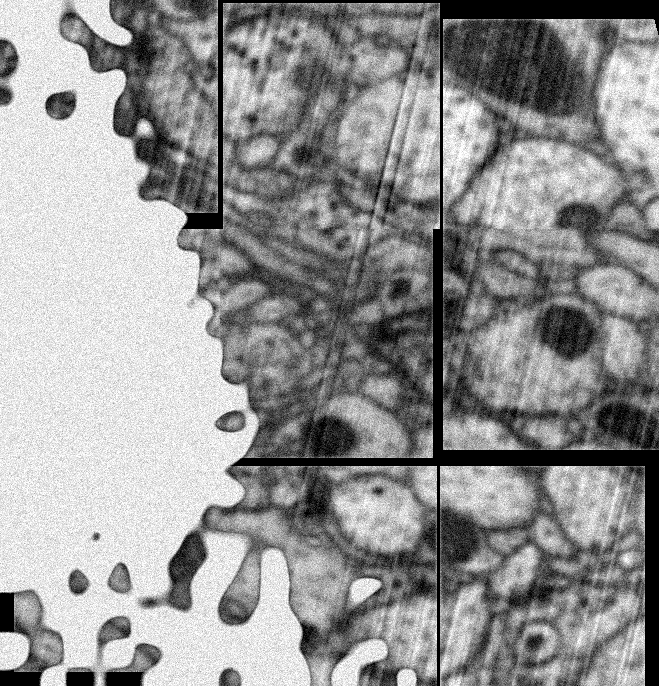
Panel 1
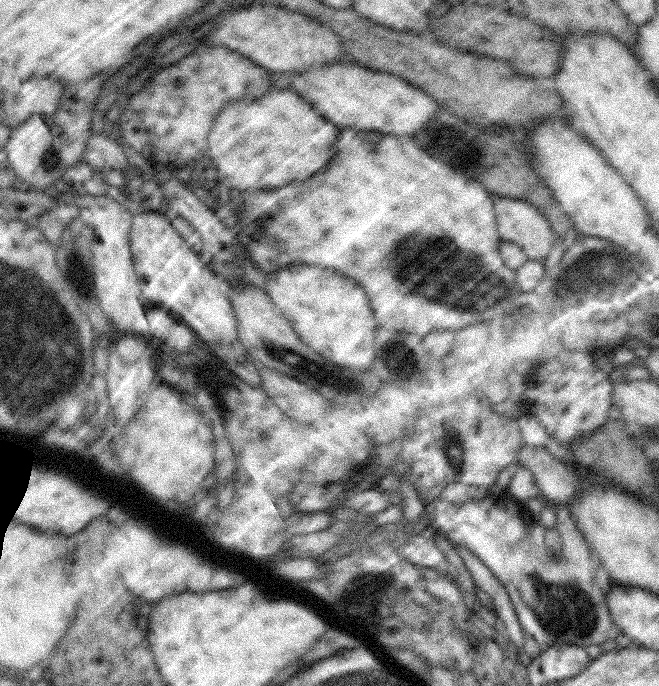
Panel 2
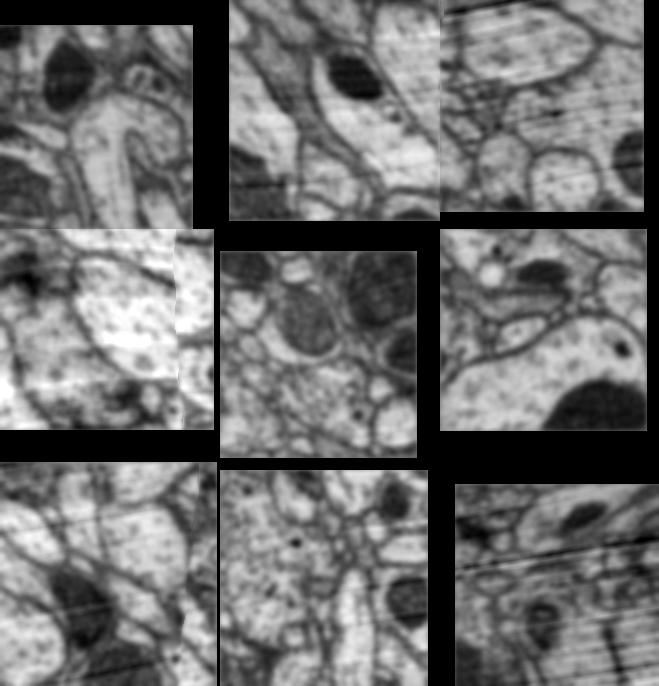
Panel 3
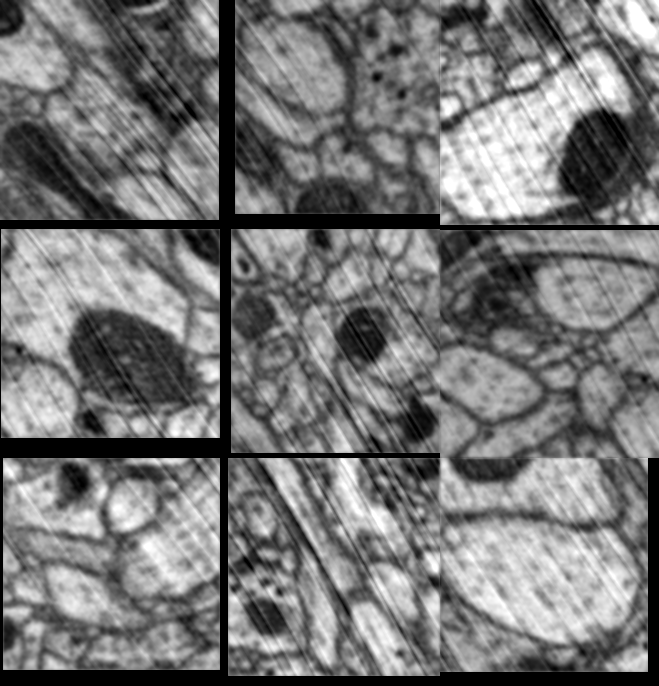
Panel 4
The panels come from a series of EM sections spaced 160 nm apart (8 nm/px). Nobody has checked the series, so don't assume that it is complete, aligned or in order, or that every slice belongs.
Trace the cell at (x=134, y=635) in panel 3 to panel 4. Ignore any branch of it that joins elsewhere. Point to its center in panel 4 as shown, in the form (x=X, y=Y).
(x=302, y=167)

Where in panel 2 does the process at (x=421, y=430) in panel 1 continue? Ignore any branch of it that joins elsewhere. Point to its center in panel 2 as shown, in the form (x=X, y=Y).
(x=162, y=264)

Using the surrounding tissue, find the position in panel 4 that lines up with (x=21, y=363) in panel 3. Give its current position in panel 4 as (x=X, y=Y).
(x=442, y=651)

